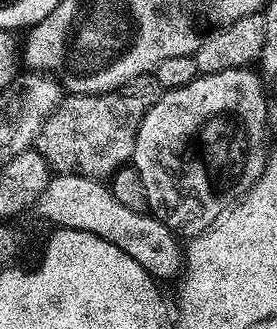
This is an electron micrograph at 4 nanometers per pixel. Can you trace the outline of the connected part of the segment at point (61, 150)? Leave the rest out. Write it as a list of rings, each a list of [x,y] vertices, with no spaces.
[[[156,74],[140,75],[131,82],[117,87],[114,91],[105,91],[101,95],[66,94],[55,110],[43,121],[35,138],[35,149],[48,161],[54,172],[62,175],[85,175],[88,179],[108,180],[120,167],[132,160],[135,149],[135,137],[143,117],[151,105],[163,94]]]

